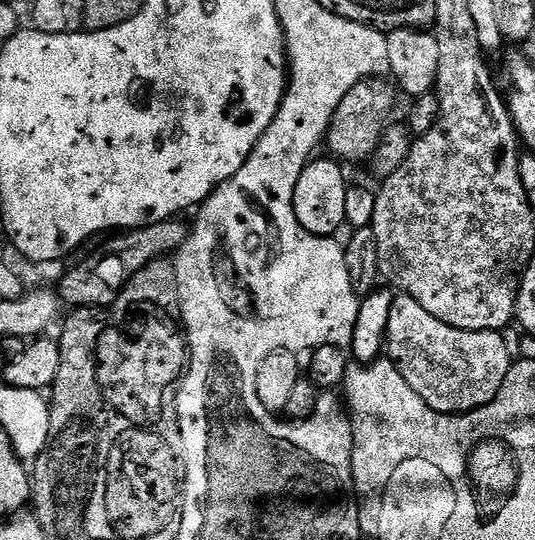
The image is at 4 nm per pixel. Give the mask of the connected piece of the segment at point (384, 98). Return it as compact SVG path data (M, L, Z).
M386 76L370 77L357 83L357 87L353 87L349 95L341 99L341 107L337 107L325 138L326 148L331 148L332 158L343 163L366 162L375 154L381 135L392 120L391 112L395 109L395 91L397 93L396 86Z

